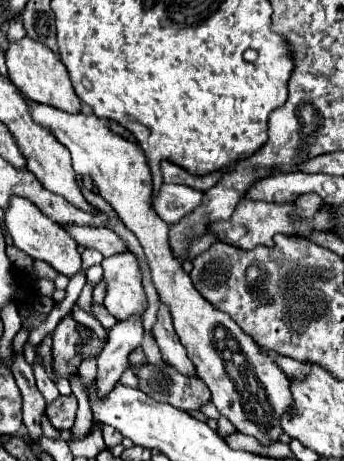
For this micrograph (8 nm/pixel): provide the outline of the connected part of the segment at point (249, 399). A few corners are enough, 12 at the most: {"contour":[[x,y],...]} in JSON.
{"contour":[[28,98],[76,174],[140,240],[212,402],[278,440],[290,380],[198,294],[150,204],[140,146],[96,114]]}

